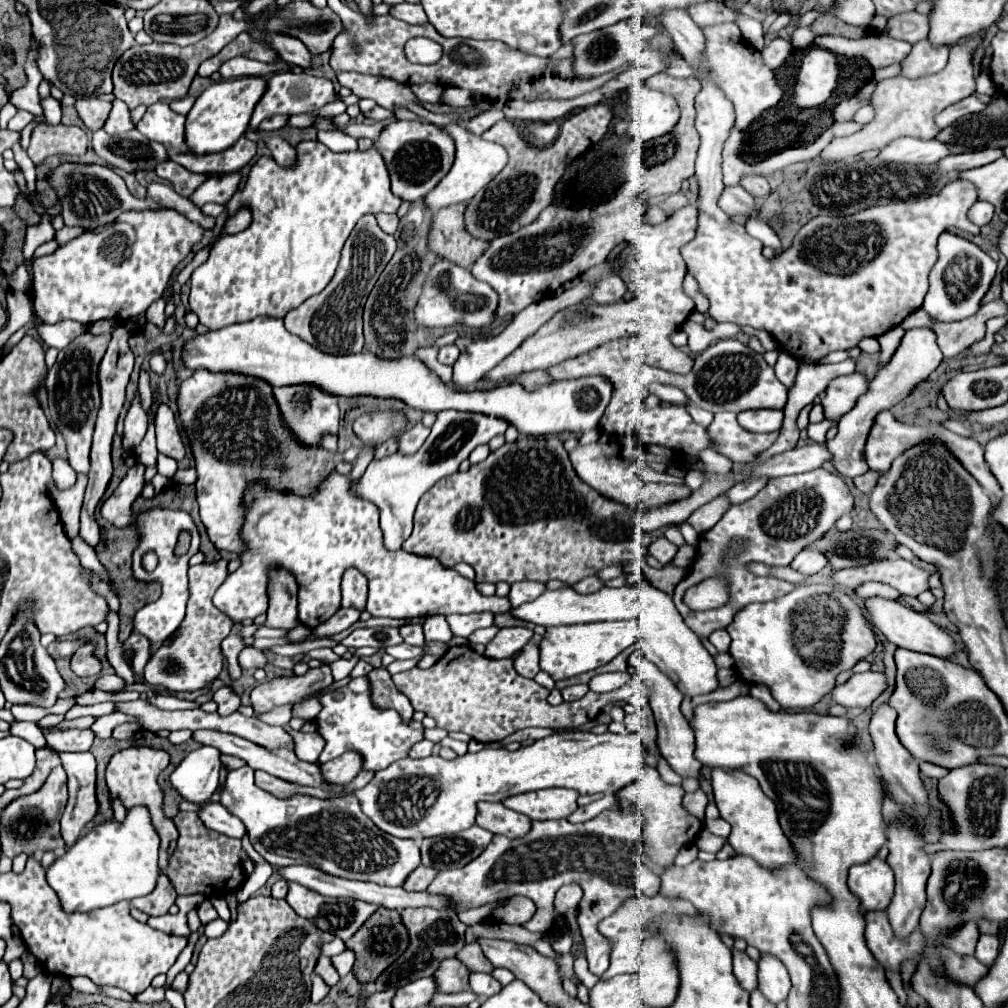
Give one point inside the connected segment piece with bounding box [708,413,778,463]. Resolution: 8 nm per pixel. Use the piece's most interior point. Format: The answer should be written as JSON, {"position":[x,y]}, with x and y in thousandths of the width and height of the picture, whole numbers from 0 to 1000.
{"position":[723,436]}

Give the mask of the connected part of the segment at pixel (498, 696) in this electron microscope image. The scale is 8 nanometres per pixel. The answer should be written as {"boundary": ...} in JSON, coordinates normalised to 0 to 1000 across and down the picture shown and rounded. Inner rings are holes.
{"boundary":[[[452,640],[446,642],[427,664],[407,664],[401,668],[395,668],[389,672],[393,684],[397,688],[401,688],[411,705],[421,705],[425,711],[429,711],[433,715],[435,721],[442,723],[442,725],[458,725],[462,729],[466,729],[468,733],[476,735],[476,737],[490,737],[496,735],[504,729],[508,729],[514,723],[520,721],[575,721],[583,715],[589,715],[593,711],[593,707],[597,705],[599,699],[603,699],[607,695],[607,691],[603,689],[595,689],[589,686],[583,686],[577,693],[567,695],[567,697],[556,697],[556,699],[546,699],[542,695],[544,691],[544,684],[534,680],[530,674],[520,674],[512,668],[510,658],[506,654],[484,654],[474,650],[466,640]]]}

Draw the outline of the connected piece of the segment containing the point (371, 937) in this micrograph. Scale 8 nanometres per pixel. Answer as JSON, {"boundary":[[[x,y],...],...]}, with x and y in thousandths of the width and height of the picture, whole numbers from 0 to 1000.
{"boundary":[[[377,900],[353,926],[349,932],[343,934],[343,939],[349,941],[353,945],[353,955],[351,955],[351,969],[363,977],[373,973],[373,969],[389,955],[393,953],[393,949],[397,949],[397,945],[401,945],[401,941],[405,939],[405,926],[401,922],[401,918],[397,918],[397,906],[395,904],[385,904],[381,900]]]}

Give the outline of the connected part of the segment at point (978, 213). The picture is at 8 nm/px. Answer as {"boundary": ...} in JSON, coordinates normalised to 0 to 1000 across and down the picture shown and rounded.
{"boundary":[[[968,199],[968,201],[962,205],[962,209],[960,209],[960,217],[962,217],[964,221],[972,223],[972,225],[978,223],[978,221],[982,221],[984,213],[986,213],[984,203],[980,203],[980,201],[976,201],[976,199]]]}

